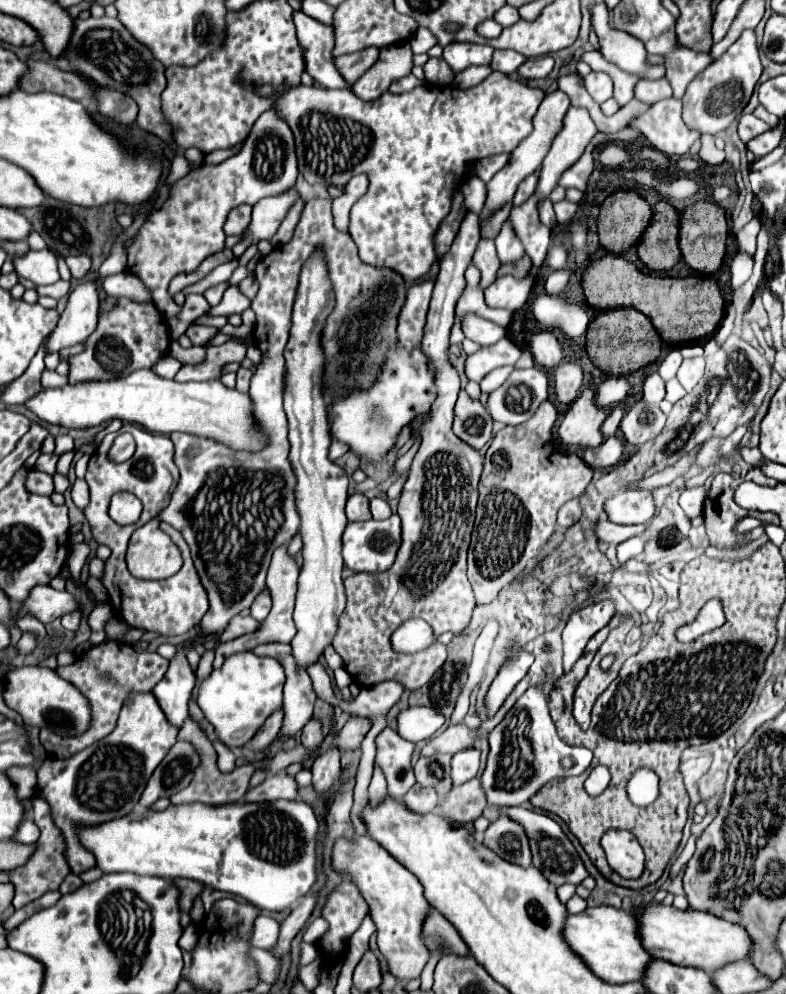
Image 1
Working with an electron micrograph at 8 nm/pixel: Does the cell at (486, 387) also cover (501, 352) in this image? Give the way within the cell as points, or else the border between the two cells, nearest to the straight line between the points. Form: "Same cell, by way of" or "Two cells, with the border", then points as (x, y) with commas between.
Two cells, with the border (481, 382), (481, 380), (483, 380), (483, 378), (485, 378), (485, 376), (489, 374), (489, 372), (495, 371), (497, 368), (514, 367)

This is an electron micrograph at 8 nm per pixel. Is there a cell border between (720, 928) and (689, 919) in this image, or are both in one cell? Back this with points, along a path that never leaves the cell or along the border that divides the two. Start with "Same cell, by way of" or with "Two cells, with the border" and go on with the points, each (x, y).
Same cell, by way of (703, 932)

